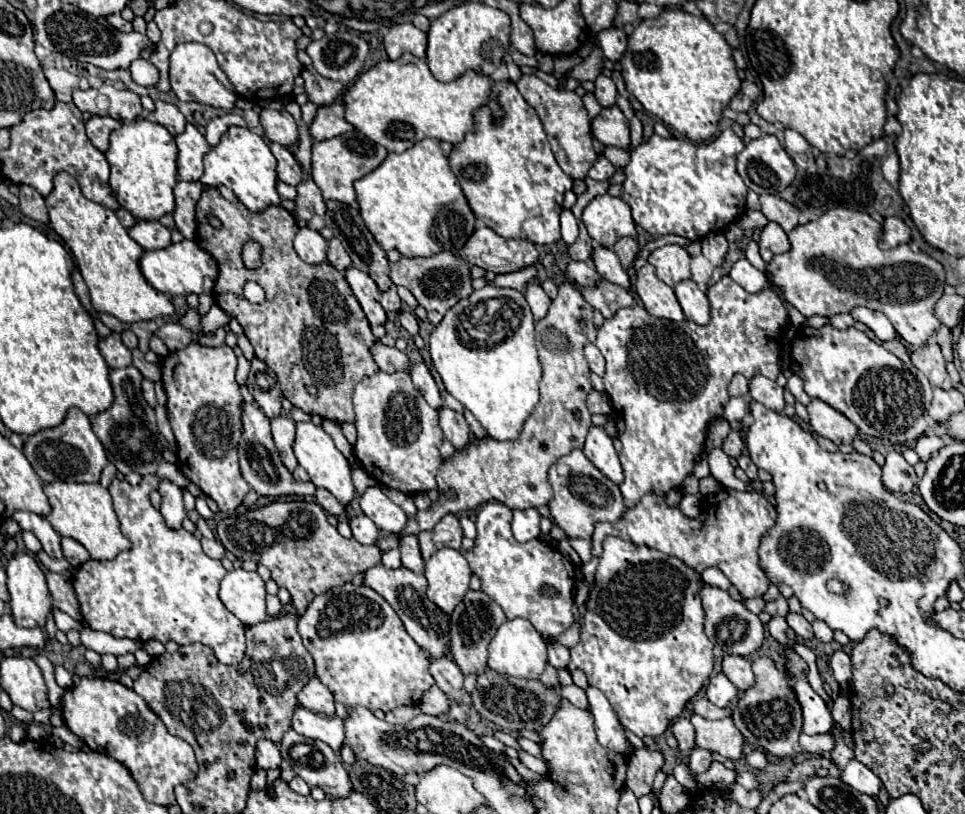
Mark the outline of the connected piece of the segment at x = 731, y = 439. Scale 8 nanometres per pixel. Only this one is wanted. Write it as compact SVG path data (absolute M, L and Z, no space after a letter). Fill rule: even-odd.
M731 430L729 436L723 440L723 446L721 450L729 456L729 458L739 458L743 454L743 438L741 438L741 432L739 430Z

